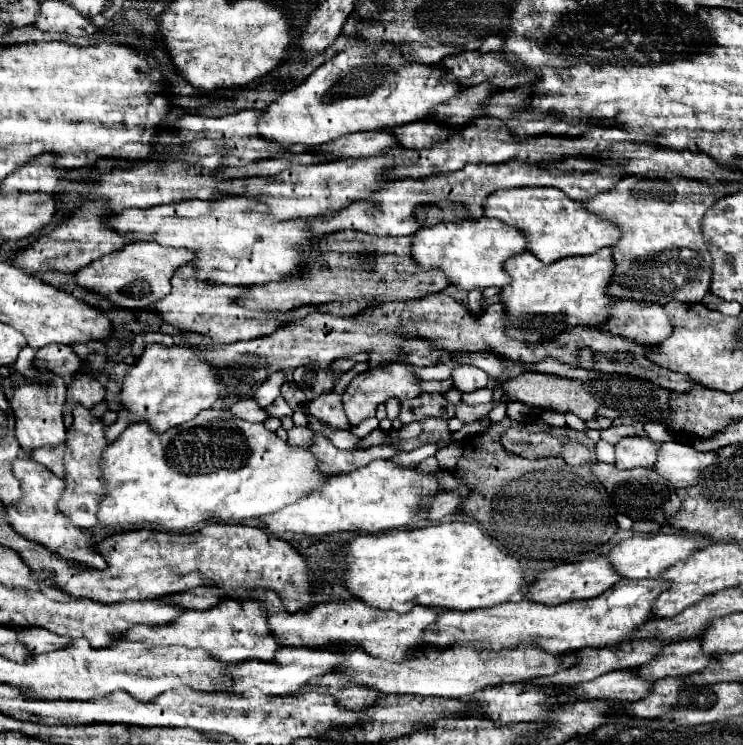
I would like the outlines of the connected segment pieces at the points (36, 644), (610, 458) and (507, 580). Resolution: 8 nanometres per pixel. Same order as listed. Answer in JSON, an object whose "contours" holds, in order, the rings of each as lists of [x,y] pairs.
{"contours":[[[[37,627],[21,629],[19,633],[23,635],[23,641],[27,643],[27,647],[31,647],[35,653],[47,653],[47,651],[63,649],[69,643],[67,637],[59,637],[59,635],[49,633],[49,631],[39,631]]],[[[599,441],[597,443],[597,449],[595,449],[595,455],[599,461],[605,461],[605,463],[615,463],[615,447],[607,441]]],[[[453,521],[429,525],[423,529],[393,529],[381,535],[359,535],[351,539],[339,553],[345,555],[345,561],[349,563],[345,579],[347,589],[371,607],[393,609],[397,613],[411,611],[415,603],[461,611],[493,607],[509,603],[513,595],[523,593],[529,585],[521,561],[511,557],[507,551],[499,549],[497,541],[491,535],[487,535],[477,523]]]]}

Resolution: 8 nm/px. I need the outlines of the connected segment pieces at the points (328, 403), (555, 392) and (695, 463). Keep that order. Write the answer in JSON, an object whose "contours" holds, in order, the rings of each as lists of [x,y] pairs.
{"contours":[[[[325,393],[319,395],[317,399],[311,401],[309,413],[315,415],[319,421],[331,425],[333,429],[337,427],[347,427],[347,415],[343,411],[343,395],[341,393]]],[[[527,371],[527,373],[521,373],[517,377],[511,377],[507,381],[505,395],[509,395],[513,401],[521,401],[521,403],[527,403],[531,407],[541,405],[543,409],[555,409],[555,411],[561,411],[561,413],[571,411],[585,421],[593,419],[597,415],[597,409],[599,409],[599,401],[583,387],[581,381],[565,379],[565,377],[549,375],[549,373],[537,373],[537,371]]],[[[671,441],[661,445],[659,463],[655,463],[653,469],[675,487],[691,487],[699,483],[703,469],[713,465],[717,459],[717,453],[701,453],[693,445]]]]}

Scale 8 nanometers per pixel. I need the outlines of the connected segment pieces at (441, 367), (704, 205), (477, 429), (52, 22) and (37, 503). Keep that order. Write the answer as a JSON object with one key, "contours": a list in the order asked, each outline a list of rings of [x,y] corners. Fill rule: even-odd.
{"contours":[[[[453,357],[448,363],[441,363],[436,366],[429,367],[415,367],[413,372],[419,378],[425,381],[438,380],[443,381],[451,378],[452,370],[458,365],[456,359]]],[[[625,177],[619,181],[611,191],[599,193],[595,199],[583,201],[583,205],[603,215],[605,219],[611,219],[621,229],[621,239],[613,247],[615,257],[615,271],[609,287],[609,295],[613,299],[643,299],[649,303],[665,305],[669,301],[681,301],[681,303],[699,303],[711,285],[711,271],[713,271],[713,259],[707,251],[707,245],[703,241],[701,221],[705,211],[715,203],[715,193],[711,193],[713,187],[701,181],[671,181],[671,179],[641,179],[641,177]]],[[[481,420],[469,423],[469,425],[463,425],[463,427],[461,427],[461,431],[457,431],[457,433],[455,433],[455,441],[461,441],[461,439],[465,439],[467,435],[483,433],[485,430],[486,426]]],[[[41,1],[41,13],[35,25],[41,31],[57,31],[57,33],[69,33],[69,35],[73,35],[77,29],[89,35],[99,31],[99,27],[91,23],[91,17],[83,15],[79,9],[63,1]]],[[[17,459],[13,463],[13,473],[15,473],[15,477],[19,477],[21,487],[23,487],[21,503],[15,507],[7,507],[7,515],[9,515],[7,519],[9,519],[9,523],[13,523],[15,531],[31,541],[43,543],[45,547],[49,547],[53,553],[61,555],[63,559],[77,561],[77,563],[83,563],[83,565],[95,567],[95,569],[105,569],[107,563],[97,553],[97,547],[91,545],[87,535],[79,527],[75,527],[67,515],[63,515],[59,511],[57,503],[65,491],[65,481],[59,479],[55,473],[47,471],[47,467],[43,469],[33,459]]]]}

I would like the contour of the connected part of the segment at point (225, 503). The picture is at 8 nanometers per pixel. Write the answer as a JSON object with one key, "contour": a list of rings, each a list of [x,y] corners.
{"contour":[[[217,409],[203,411],[203,417],[205,417],[205,425],[197,425],[197,427],[179,425],[179,427],[173,427],[173,429],[169,429],[165,433],[153,431],[147,423],[133,423],[113,443],[109,443],[109,447],[103,453],[103,461],[101,461],[101,469],[103,469],[103,475],[105,475],[105,493],[107,493],[103,503],[101,503],[101,509],[99,509],[99,523],[101,525],[159,523],[167,531],[181,533],[181,531],[185,531],[185,529],[189,529],[189,527],[193,527],[197,523],[203,523],[203,521],[211,521],[211,523],[231,523],[231,521],[235,521],[237,523],[237,521],[241,521],[245,517],[261,517],[261,515],[267,515],[267,513],[275,513],[275,511],[279,511],[279,509],[307,497],[309,493],[321,489],[331,479],[331,475],[325,475],[317,467],[317,461],[315,461],[315,457],[311,455],[309,449],[293,447],[287,441],[281,441],[273,431],[265,429],[263,423],[249,423],[245,419],[235,417],[231,411],[217,411]]]}

